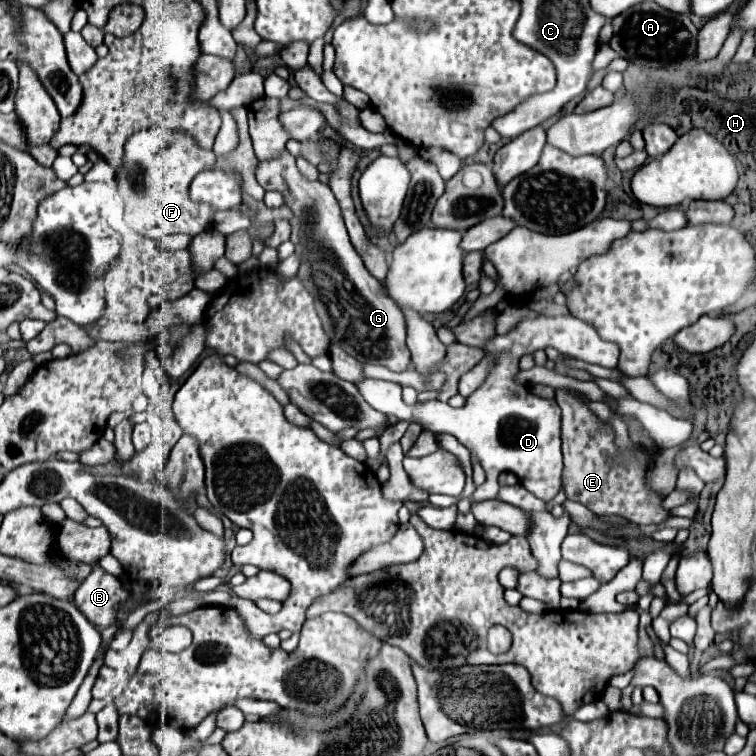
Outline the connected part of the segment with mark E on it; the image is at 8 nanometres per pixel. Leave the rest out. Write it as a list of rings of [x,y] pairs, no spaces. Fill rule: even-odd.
[[[557,388],[557,404],[563,410],[561,420],[561,438],[563,438],[563,486],[569,500],[581,502],[591,512],[613,512],[627,518],[633,524],[659,524],[669,518],[669,512],[661,510],[661,496],[645,488],[645,472],[637,462],[627,456],[625,468],[611,468],[607,462],[615,454],[613,430],[609,424],[599,426],[597,416],[577,400],[565,388]]]

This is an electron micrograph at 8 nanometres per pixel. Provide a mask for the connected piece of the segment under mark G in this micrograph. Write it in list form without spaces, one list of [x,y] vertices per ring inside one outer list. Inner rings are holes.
[[[287,152],[277,160],[259,162],[257,182],[265,190],[283,192],[285,204],[295,214],[291,220],[291,242],[295,244],[295,252],[303,258],[299,278],[315,298],[317,314],[331,342],[341,346],[359,362],[379,364],[393,372],[403,372],[409,364],[403,312],[391,298],[387,298],[383,284],[367,274],[363,260],[351,246],[341,208],[331,188],[319,180],[307,182],[301,178],[295,158]]]

